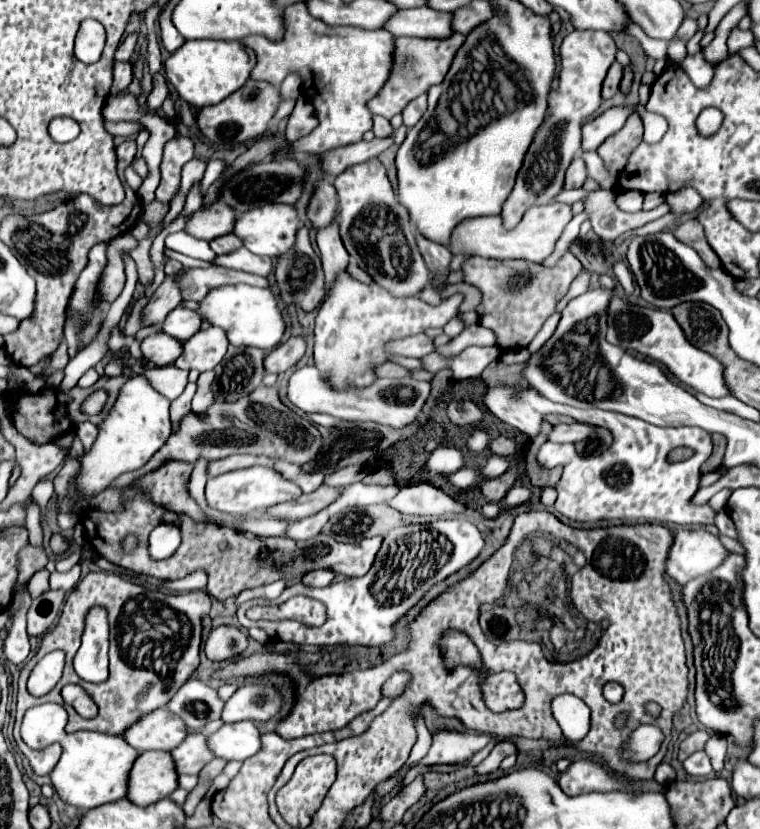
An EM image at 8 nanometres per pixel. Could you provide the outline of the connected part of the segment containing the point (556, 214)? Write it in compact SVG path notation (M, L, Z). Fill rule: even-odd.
M552 202L546 206L528 208L512 230L504 228L500 216L476 216L470 220L462 220L458 228L454 228L454 236L450 238L450 252L464 254L464 256L482 256L482 258L524 258L528 262L544 262L552 252L562 236L562 230L572 220L572 210L568 204Z

